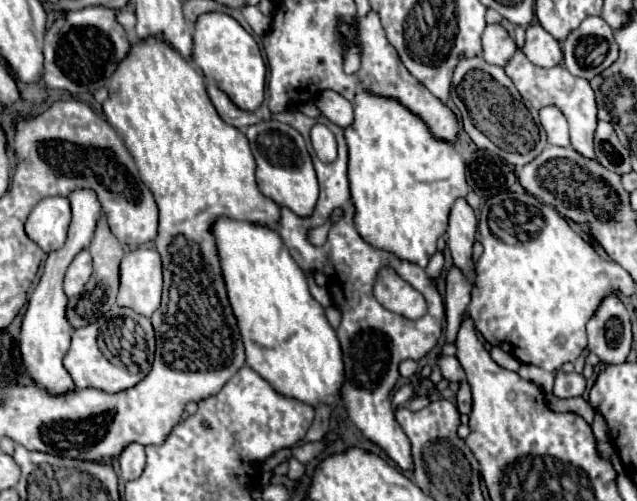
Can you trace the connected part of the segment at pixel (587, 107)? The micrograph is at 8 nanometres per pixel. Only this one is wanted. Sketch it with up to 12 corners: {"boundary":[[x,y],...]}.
{"boundary":[[518,49],[504,65],[536,109],[558,107],[572,147],[594,159],[596,99],[562,65],[536,67]]}

